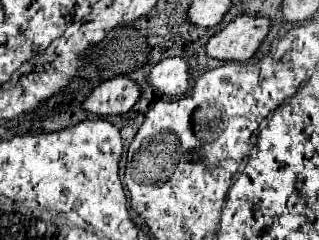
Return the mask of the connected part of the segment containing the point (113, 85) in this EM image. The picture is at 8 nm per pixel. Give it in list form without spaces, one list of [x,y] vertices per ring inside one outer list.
[[[114,77],[96,87],[84,101],[84,111],[96,115],[124,115],[140,99],[140,85],[128,77]]]

